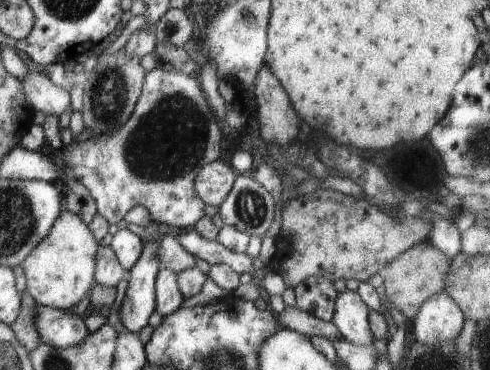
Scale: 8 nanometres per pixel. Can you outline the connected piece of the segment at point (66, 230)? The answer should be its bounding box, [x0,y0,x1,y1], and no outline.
[20,209,99,311]

